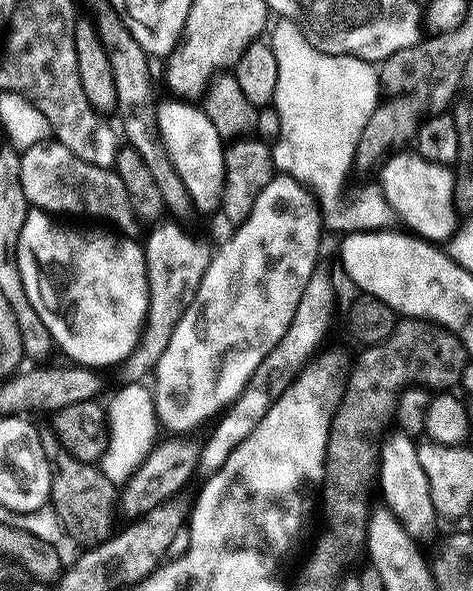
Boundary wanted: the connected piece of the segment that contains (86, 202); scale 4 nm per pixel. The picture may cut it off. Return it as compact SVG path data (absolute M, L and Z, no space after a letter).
M55 141L39 143L22 152L19 160L25 197L29 204L37 208L61 207L68 211L71 207L77 207L88 215L101 215L104 219L112 219L126 211L128 198L120 178L111 170L82 161L74 152L66 149L66 145Z

